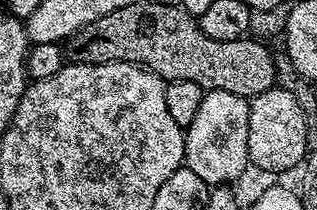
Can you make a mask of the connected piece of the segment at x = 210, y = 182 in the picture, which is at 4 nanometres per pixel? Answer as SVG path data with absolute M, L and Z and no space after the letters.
M209 90L194 120L184 130L184 166L200 177L208 187L227 186L250 170L248 160L248 133L250 132L249 99L234 96L234 92Z

